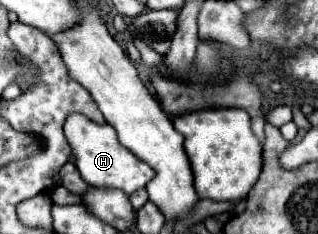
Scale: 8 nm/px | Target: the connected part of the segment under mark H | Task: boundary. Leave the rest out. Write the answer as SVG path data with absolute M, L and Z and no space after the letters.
M70 114L64 124L64 136L72 148L72 154L76 158L76 166L90 186L110 186L110 188L120 188L128 196L136 192L138 188L144 188L156 172L136 158L128 148L122 148L122 144L116 138L116 132L110 124L98 124L94 120L88 120L88 116L82 114Z

